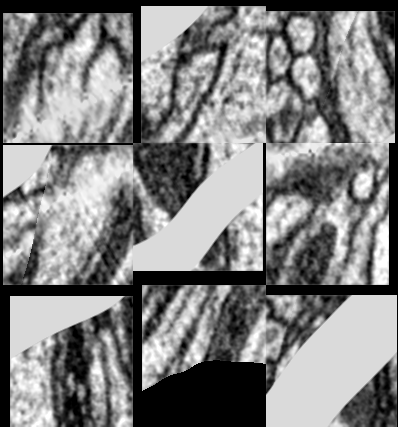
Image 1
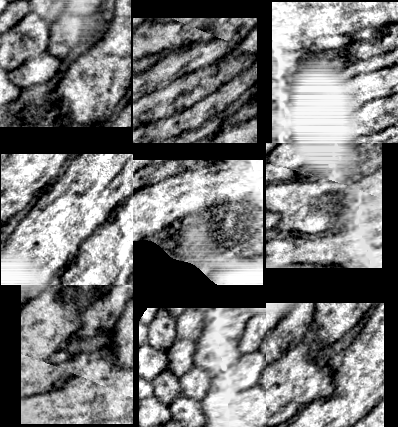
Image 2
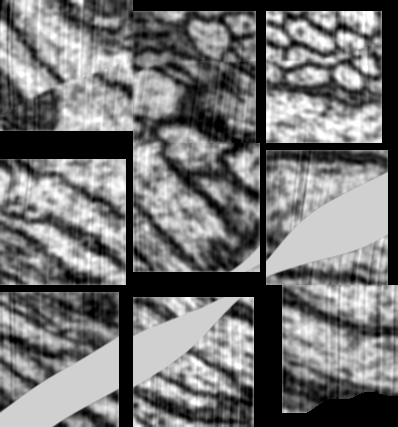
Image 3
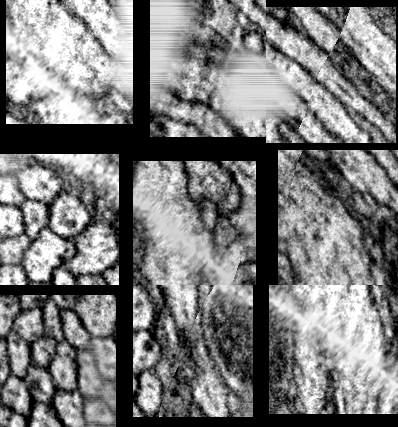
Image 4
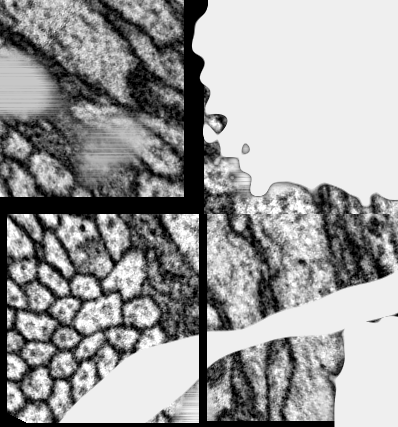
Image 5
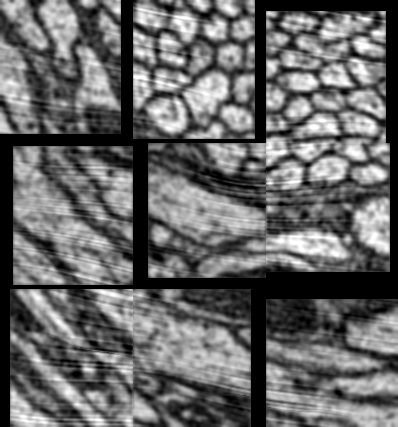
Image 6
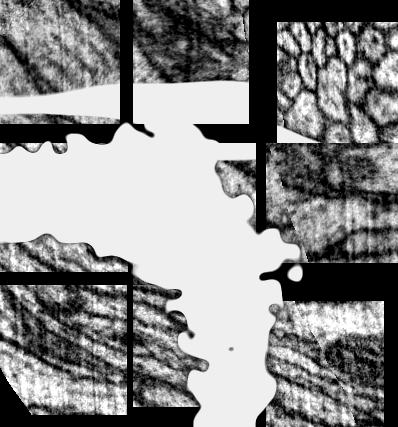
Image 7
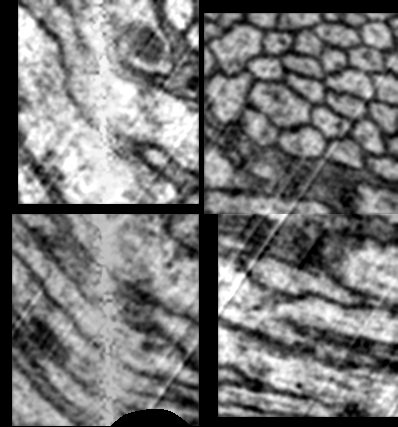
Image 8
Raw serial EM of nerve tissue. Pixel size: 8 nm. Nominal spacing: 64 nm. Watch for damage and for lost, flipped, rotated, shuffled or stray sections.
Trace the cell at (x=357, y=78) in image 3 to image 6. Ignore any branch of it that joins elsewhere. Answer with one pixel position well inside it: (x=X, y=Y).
(x=332, y=171)

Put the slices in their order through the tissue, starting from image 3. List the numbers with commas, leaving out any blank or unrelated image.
3, 2, 7, 5, 8, 6, 4, 1

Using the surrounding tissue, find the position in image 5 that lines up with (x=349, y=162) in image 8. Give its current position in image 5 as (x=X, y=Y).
(x=15, y=130)

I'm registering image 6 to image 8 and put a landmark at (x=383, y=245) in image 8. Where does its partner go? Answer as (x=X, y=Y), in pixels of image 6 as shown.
(x=367, y=303)

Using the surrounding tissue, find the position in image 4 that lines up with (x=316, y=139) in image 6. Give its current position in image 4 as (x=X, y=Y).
(x=73, y=364)

